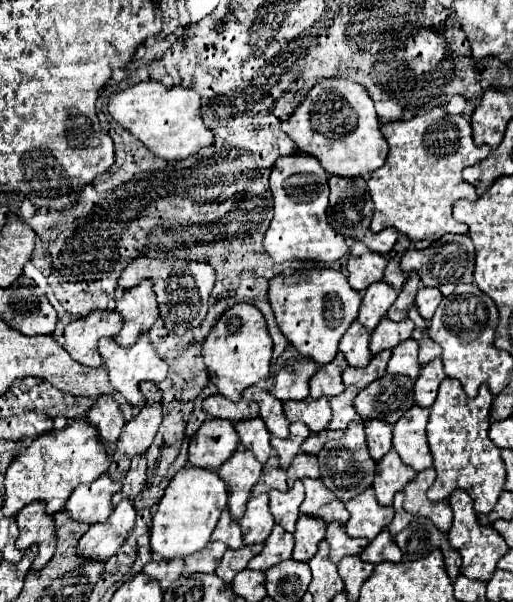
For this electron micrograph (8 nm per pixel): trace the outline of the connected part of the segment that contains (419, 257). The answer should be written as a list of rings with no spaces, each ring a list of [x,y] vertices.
[[[447,234],[427,250],[407,250],[401,258],[401,270],[403,272],[417,272],[423,286],[433,286],[443,292],[443,296],[449,296],[457,284],[471,284],[473,282],[473,266],[475,266],[475,252],[473,242],[467,234]]]

